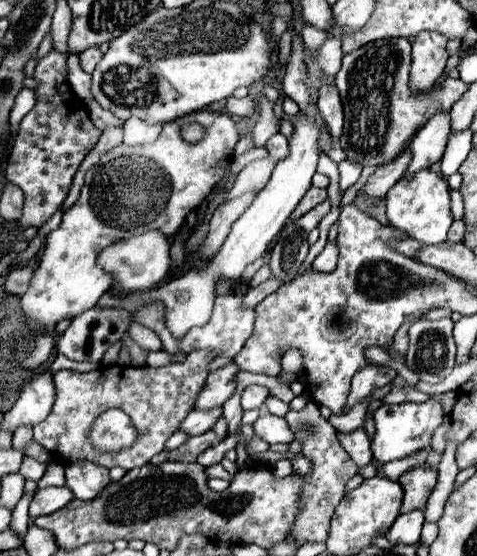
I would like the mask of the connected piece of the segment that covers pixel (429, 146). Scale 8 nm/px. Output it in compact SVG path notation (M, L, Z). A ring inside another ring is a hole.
M446 113L446 115L436 115L434 119L430 119L430 123L426 123L426 127L422 127L414 135L414 139L408 145L412 159L404 173L404 179L412 179L418 171L430 169L434 163L442 159L446 143L448 143L448 129L450 129L450 121Z

